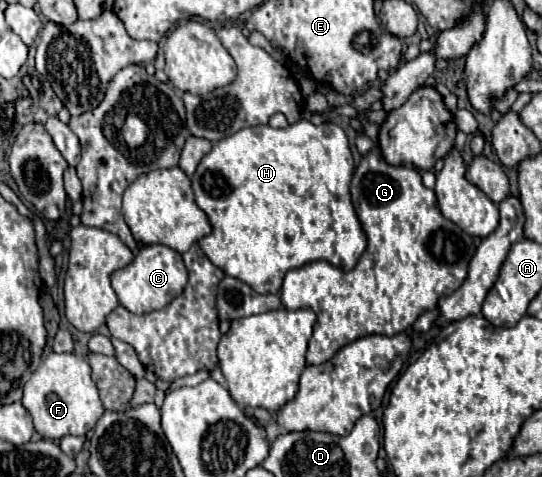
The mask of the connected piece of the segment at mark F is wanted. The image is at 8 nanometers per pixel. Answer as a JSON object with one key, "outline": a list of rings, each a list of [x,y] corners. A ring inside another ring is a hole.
{"outline":[[[50,352],[24,386],[22,404],[34,418],[34,428],[46,440],[60,440],[68,434],[86,436],[104,414],[102,400],[92,380],[90,364],[76,354]]]}

